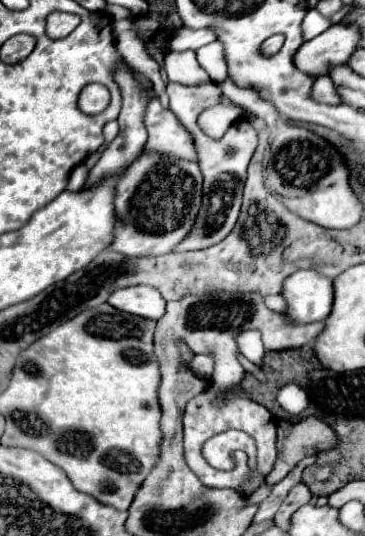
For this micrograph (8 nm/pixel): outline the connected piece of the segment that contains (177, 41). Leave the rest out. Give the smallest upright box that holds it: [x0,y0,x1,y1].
[168,27,216,51]

